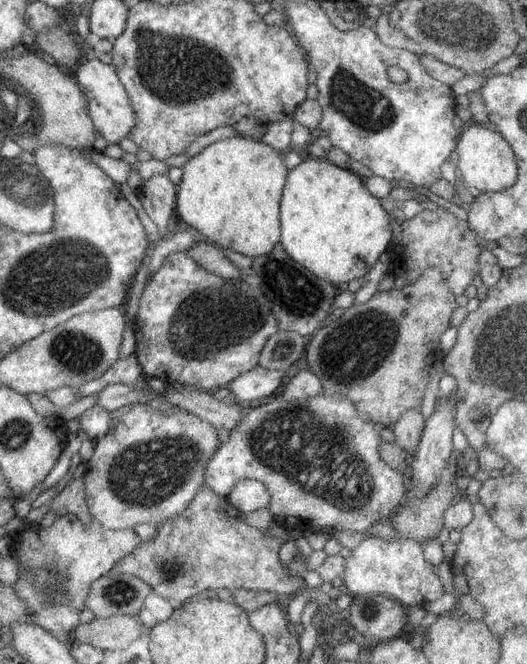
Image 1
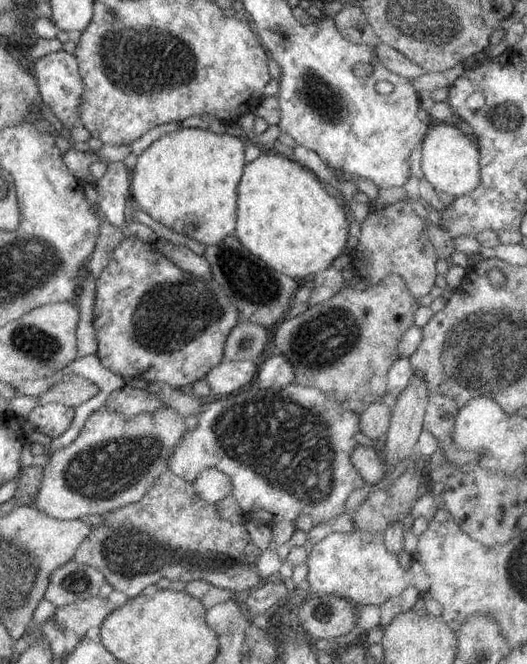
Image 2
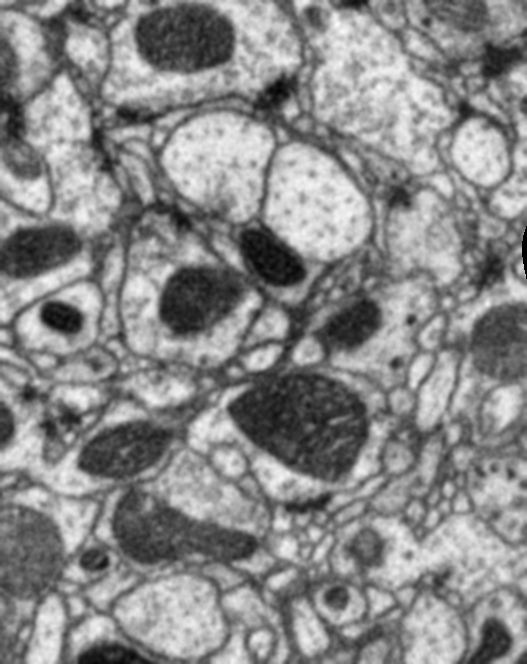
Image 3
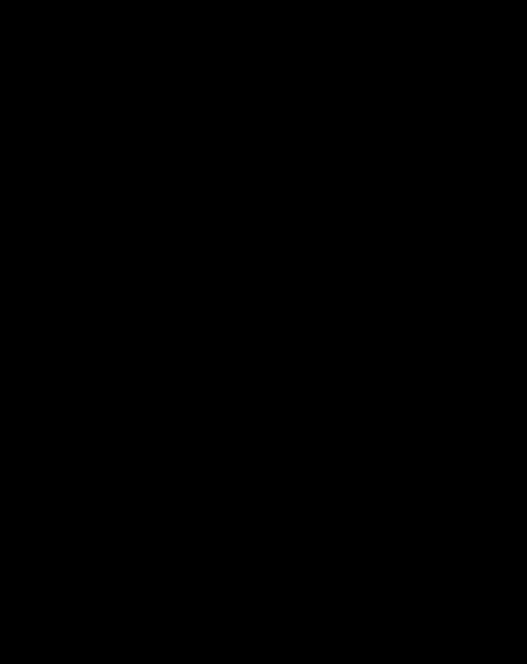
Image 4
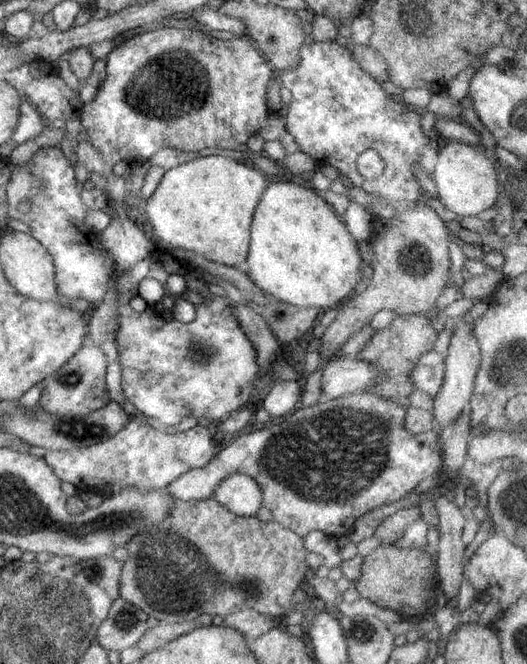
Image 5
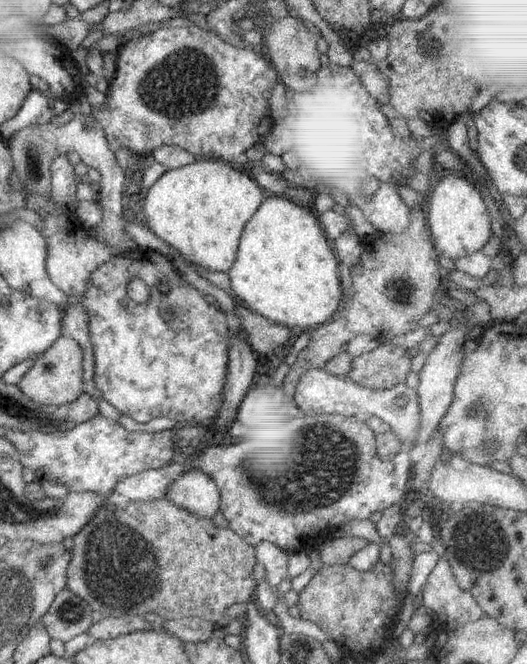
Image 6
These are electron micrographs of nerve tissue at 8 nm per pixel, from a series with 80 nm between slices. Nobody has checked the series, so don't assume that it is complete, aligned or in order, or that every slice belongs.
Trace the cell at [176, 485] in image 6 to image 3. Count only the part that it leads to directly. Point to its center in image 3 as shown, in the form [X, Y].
[232, 465]

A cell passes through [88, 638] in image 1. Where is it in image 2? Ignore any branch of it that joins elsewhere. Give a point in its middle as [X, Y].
[79, 617]

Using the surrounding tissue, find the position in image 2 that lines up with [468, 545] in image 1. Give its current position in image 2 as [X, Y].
[430, 543]

